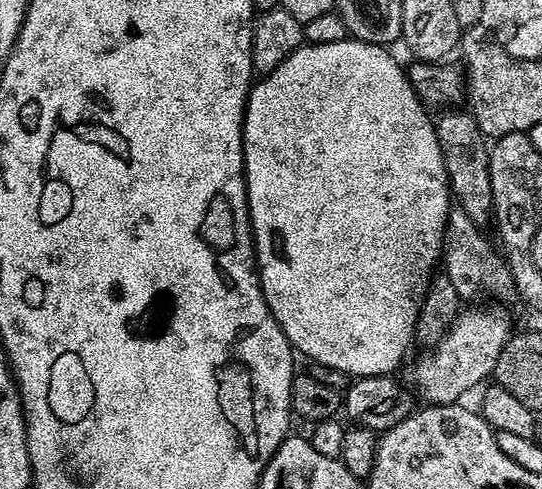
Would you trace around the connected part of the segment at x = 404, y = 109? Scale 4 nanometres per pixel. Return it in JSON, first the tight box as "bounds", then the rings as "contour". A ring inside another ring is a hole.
{"bounds":[243,39,453,378],"contour":[[[354,39],[325,45],[304,44],[296,53],[290,53],[284,64],[259,79],[263,81],[256,80],[252,84],[251,92],[247,94],[247,112],[243,114],[243,174],[247,177],[247,211],[252,216],[255,260],[259,264],[259,282],[269,311],[291,342],[292,350],[312,357],[310,360],[316,365],[328,365],[352,378],[391,375],[396,372],[395,368],[398,370],[404,364],[403,352],[412,348],[419,308],[441,261],[443,226],[453,208],[445,159],[435,130],[436,122],[427,114],[430,112],[419,100],[419,94],[413,91],[404,66],[399,66],[387,53],[390,52],[384,46]]]}

